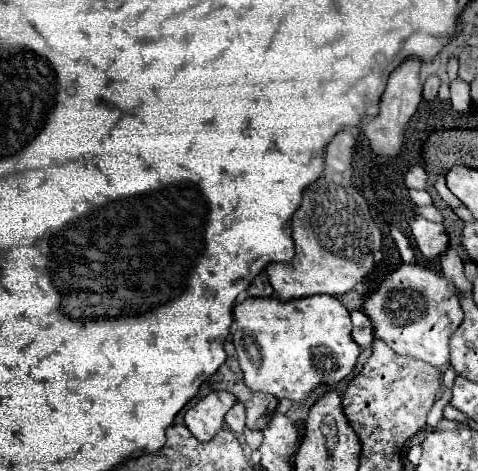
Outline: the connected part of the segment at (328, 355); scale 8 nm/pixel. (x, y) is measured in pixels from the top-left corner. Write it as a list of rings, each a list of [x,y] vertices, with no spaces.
[[[318,294],[290,302],[280,302],[278,298],[248,298],[234,306],[234,322],[238,324],[238,332],[232,334],[232,340],[246,386],[256,392],[272,394],[278,400],[288,398],[292,402],[304,402],[308,394],[318,386],[338,386],[352,376],[356,360],[362,352],[352,338],[350,312],[334,296]]]

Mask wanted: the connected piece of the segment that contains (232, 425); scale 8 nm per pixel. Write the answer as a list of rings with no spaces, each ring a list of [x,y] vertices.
[[[240,402],[234,404],[234,408],[226,414],[226,426],[236,432],[236,434],[242,434],[244,432],[244,426],[246,426],[246,412],[242,408]]]

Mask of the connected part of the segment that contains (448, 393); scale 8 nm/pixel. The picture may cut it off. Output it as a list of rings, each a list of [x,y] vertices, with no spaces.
[[[444,388],[444,392],[442,392],[442,396],[436,400],[436,404],[430,408],[430,412],[428,412],[428,426],[436,426],[440,420],[442,420],[442,410],[444,410],[444,406],[448,404],[448,400],[452,398],[452,390],[450,388]]]

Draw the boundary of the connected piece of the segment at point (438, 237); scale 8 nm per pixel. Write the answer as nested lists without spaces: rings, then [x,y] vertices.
[[[416,216],[410,222],[410,228],[412,228],[412,234],[416,238],[420,252],[426,258],[440,256],[440,252],[444,252],[448,248],[448,236],[446,236],[442,224],[434,224],[422,216]]]

